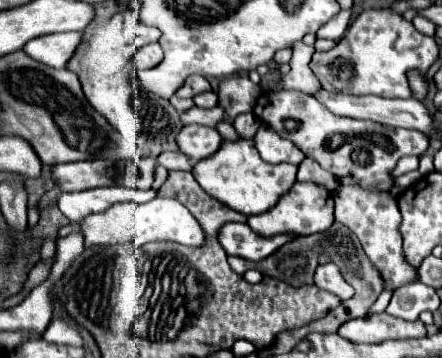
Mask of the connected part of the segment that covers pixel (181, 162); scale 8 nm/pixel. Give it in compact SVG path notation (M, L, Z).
M181 151L161 153L161 155L157 157L157 161L159 161L159 165L167 167L169 171L191 171L191 169L193 169L191 159L189 159L185 153L181 153Z

